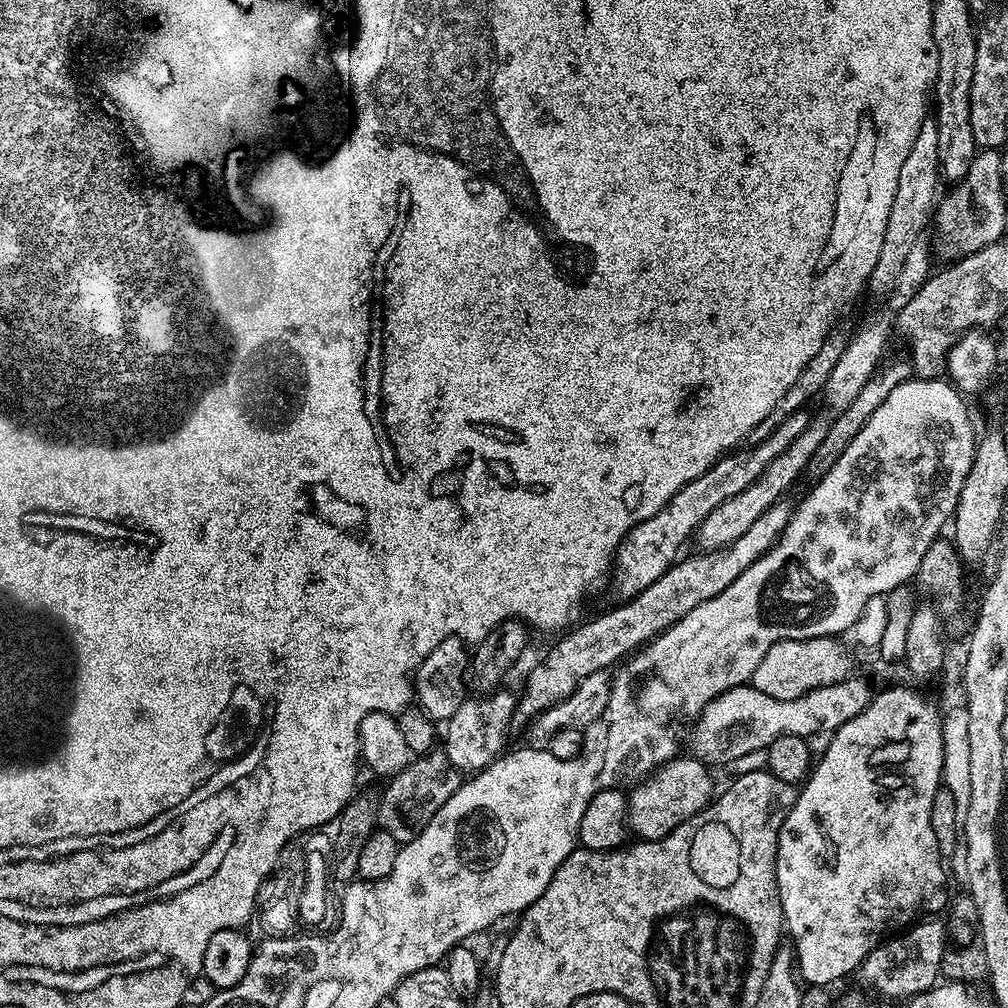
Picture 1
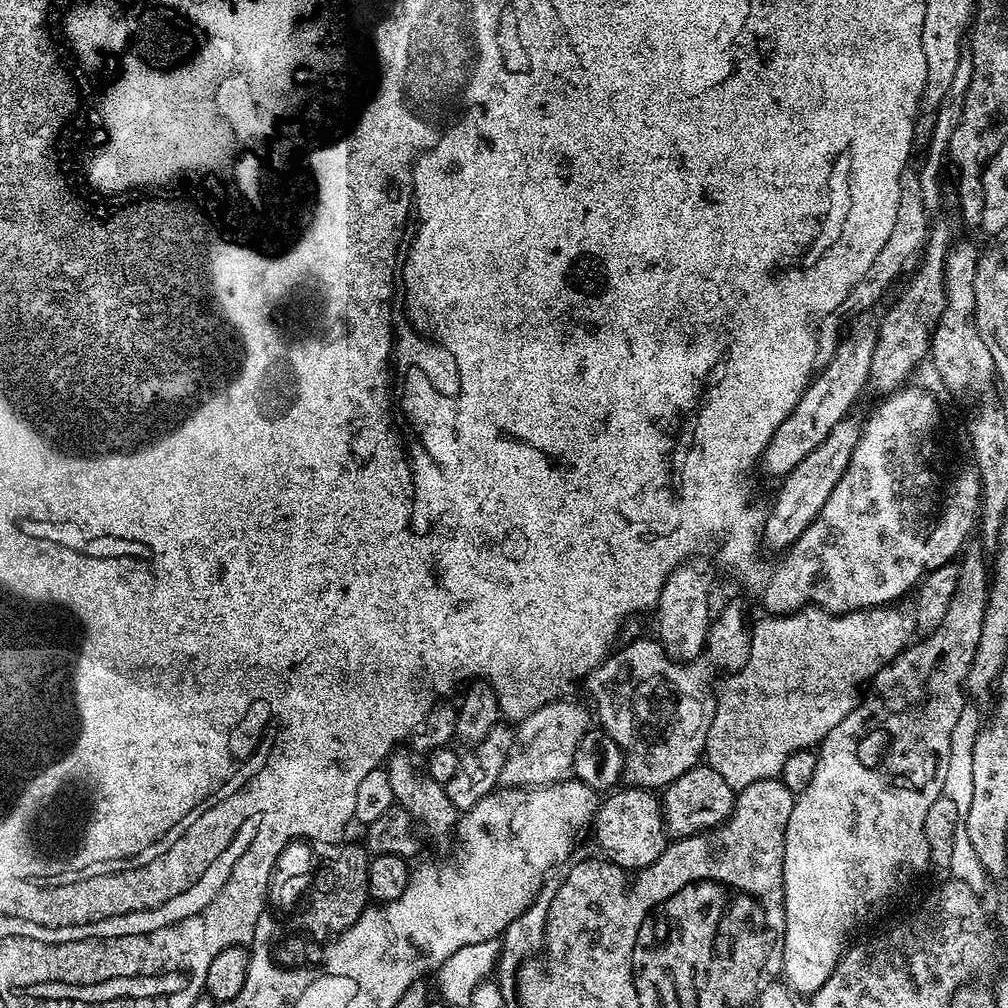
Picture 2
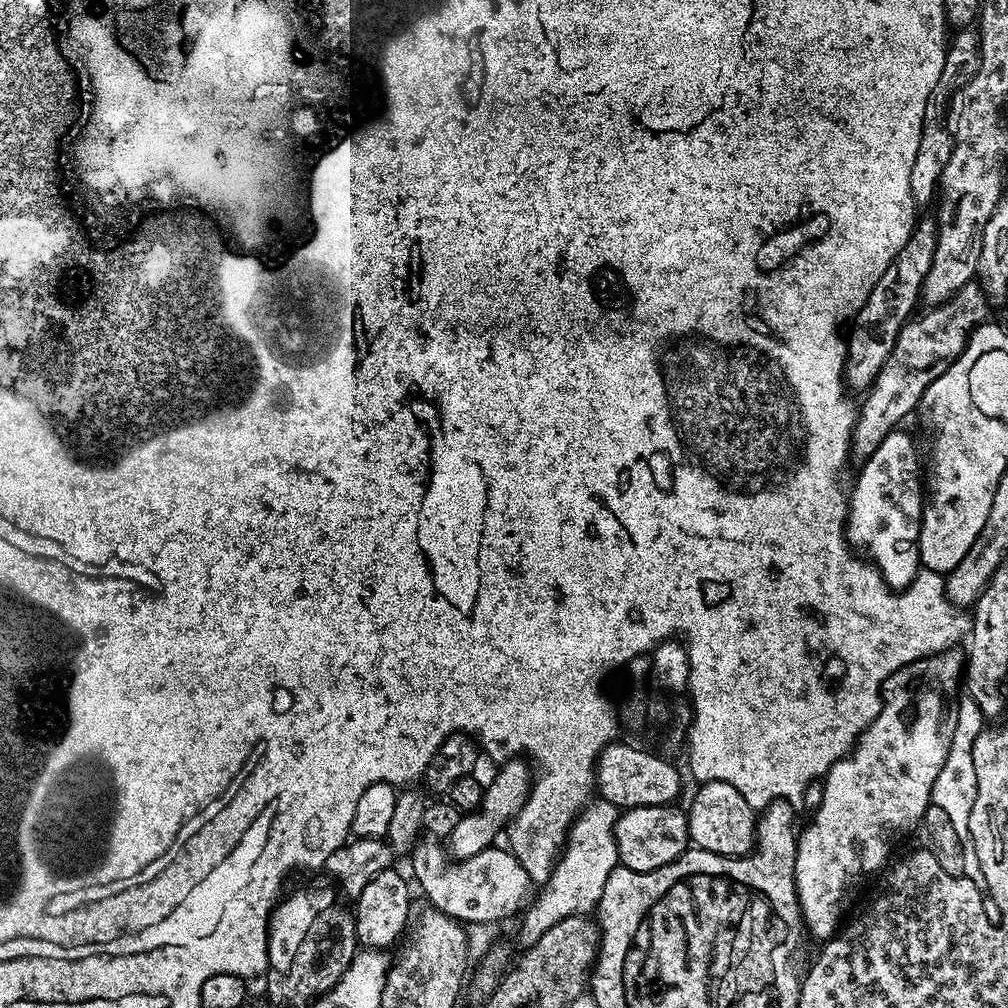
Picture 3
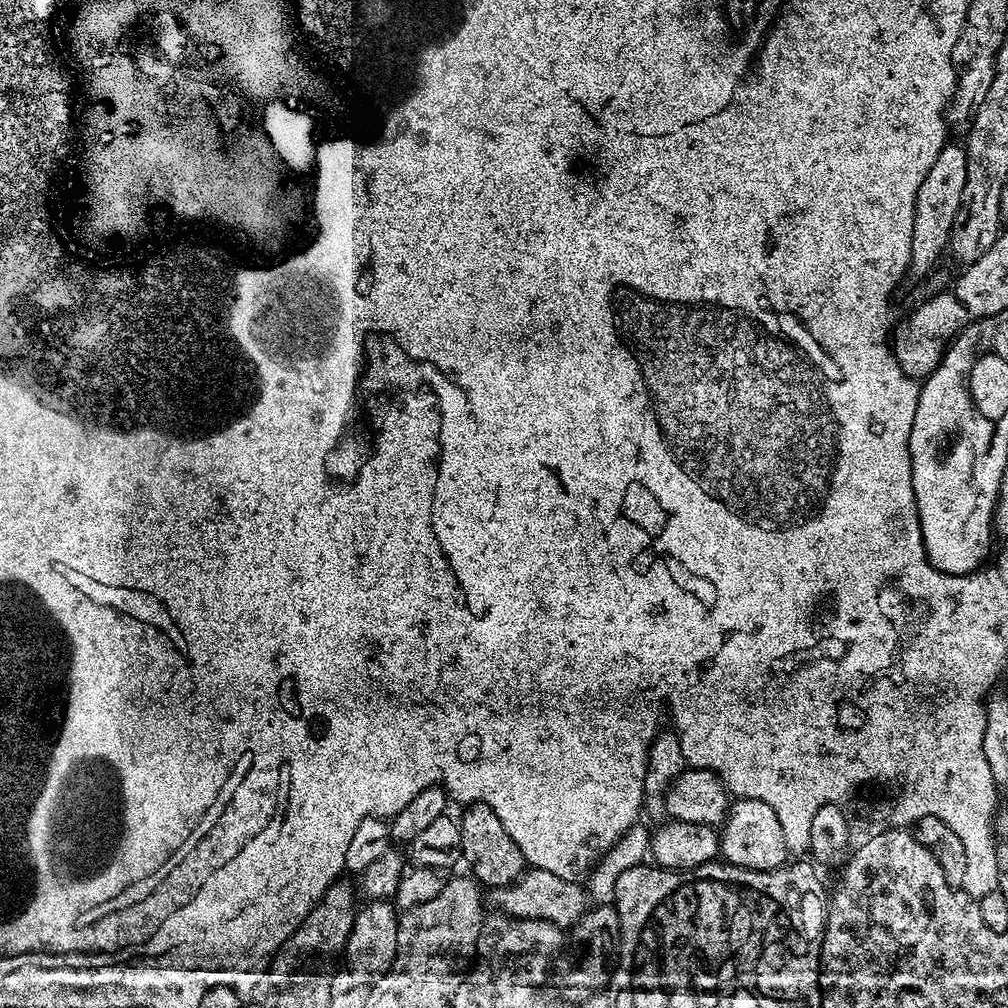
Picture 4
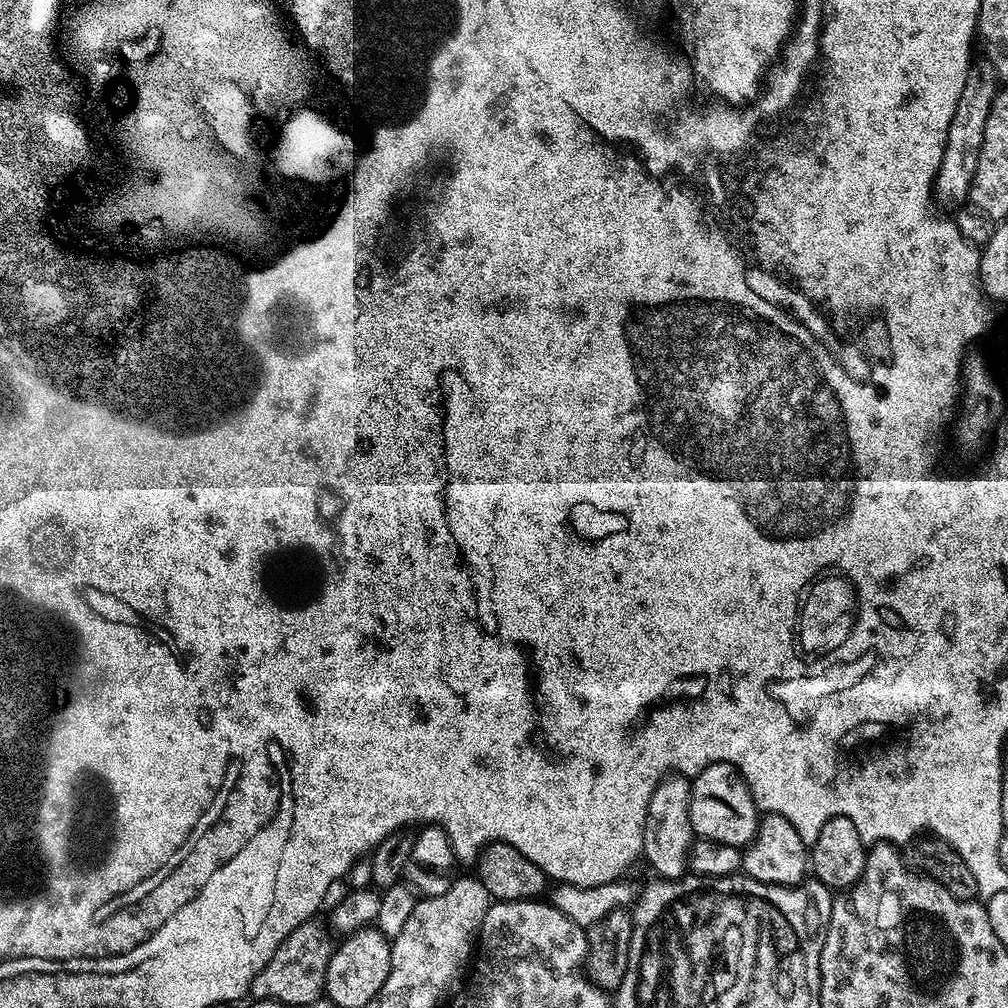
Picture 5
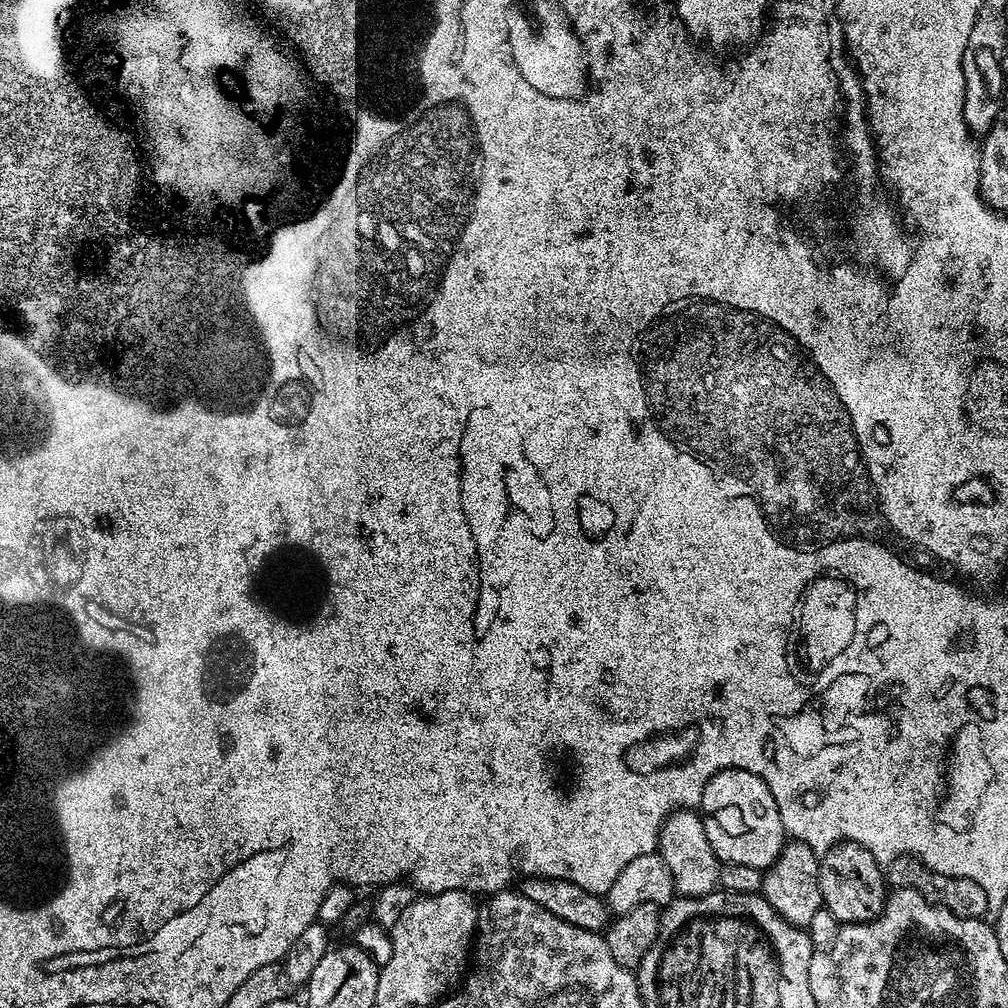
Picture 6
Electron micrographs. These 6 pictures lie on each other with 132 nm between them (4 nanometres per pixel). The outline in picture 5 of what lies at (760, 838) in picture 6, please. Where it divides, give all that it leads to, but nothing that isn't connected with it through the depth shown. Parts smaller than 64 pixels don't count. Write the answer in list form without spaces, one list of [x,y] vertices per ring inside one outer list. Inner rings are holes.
[[[718,762],[706,766],[706,770],[691,777],[690,783],[690,822],[693,833],[701,840],[722,842],[739,849],[750,845],[760,829],[762,813],[756,807],[743,774],[733,764]]]

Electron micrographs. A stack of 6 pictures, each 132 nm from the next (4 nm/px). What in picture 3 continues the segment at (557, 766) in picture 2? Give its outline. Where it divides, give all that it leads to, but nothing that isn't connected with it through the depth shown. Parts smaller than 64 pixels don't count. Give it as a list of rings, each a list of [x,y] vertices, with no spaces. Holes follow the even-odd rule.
[[[513,758],[505,761],[496,776],[487,783],[483,801],[477,811],[465,813],[454,826],[454,830],[448,837],[448,850],[453,859],[457,861],[469,860],[474,854],[491,847],[497,840],[496,836],[505,829],[508,823],[528,800],[531,792],[533,775],[527,761],[522,758]]]

